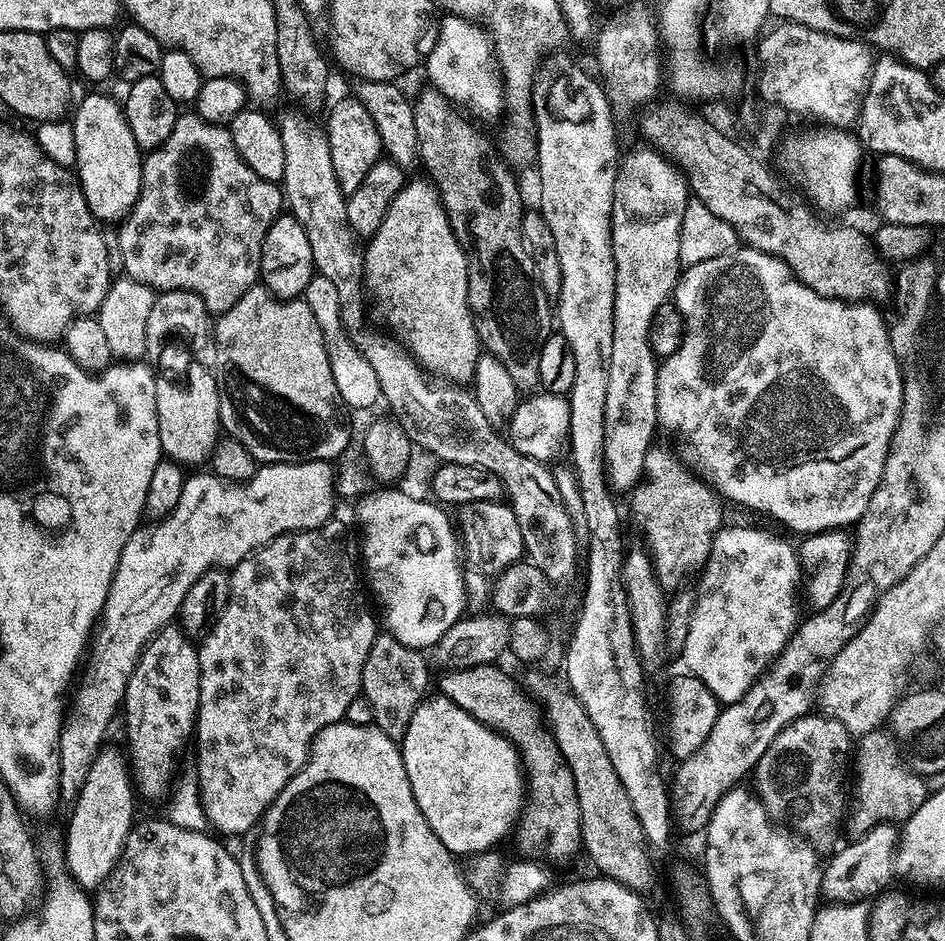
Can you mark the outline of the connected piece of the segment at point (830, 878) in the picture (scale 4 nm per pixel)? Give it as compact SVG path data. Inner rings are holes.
M879 824L866 835L857 836L848 843L852 844L831 853L832 861L825 863L820 873L820 895L825 901L833 904L871 901L879 897L891 885L888 883L894 880L894 853L898 832L893 825Z

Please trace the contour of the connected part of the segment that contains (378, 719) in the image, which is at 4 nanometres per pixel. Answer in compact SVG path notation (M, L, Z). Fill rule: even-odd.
M377 635L374 646L370 646L370 654L366 654L366 666L362 670L360 691L370 702L372 724L380 728L386 738L403 741L410 718L414 718L414 710L418 710L429 691L428 668L429 661L421 649L402 646L402 642L393 636Z

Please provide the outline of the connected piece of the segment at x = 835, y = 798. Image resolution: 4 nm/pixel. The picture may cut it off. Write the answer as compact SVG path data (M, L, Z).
M823 714L800 716L793 724L785 726L778 738L766 746L766 754L758 758L754 792L760 803L773 813L782 811L788 804L787 827L799 833L809 848L828 854L837 847L840 832L842 836L842 821L846 816L844 771L847 768L849 771L850 737L846 726Z

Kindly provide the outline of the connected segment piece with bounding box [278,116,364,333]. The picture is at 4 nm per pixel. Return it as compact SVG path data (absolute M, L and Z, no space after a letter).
M288 116L284 121L281 119L278 127L282 134L282 146L286 150L286 170L282 181L282 191L287 207L290 209L291 215L296 216L298 222L302 222L302 226L306 230L306 238L310 238L310 254L314 254L314 266L317 273L330 278L330 282L334 282L334 286L338 286L342 322L345 329L352 333L362 324L360 292L362 296L364 248L361 245L356 245L358 237L352 231L348 221L348 215L346 214L348 202L344 192L338 186L338 178L334 174L334 162L330 162L330 146L328 145L327 135L321 129L319 132L314 125L303 120L300 116Z

